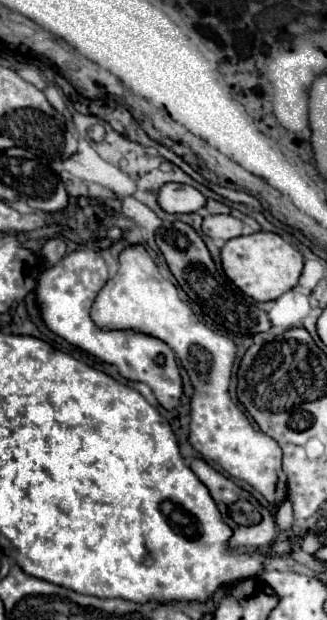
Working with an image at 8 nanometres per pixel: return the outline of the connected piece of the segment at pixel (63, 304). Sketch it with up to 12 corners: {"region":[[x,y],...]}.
{"region":[[99,252],[45,270],[35,302],[69,344],[149,384],[165,410],[183,396],[173,350],[103,332],[89,308],[109,278]]}

